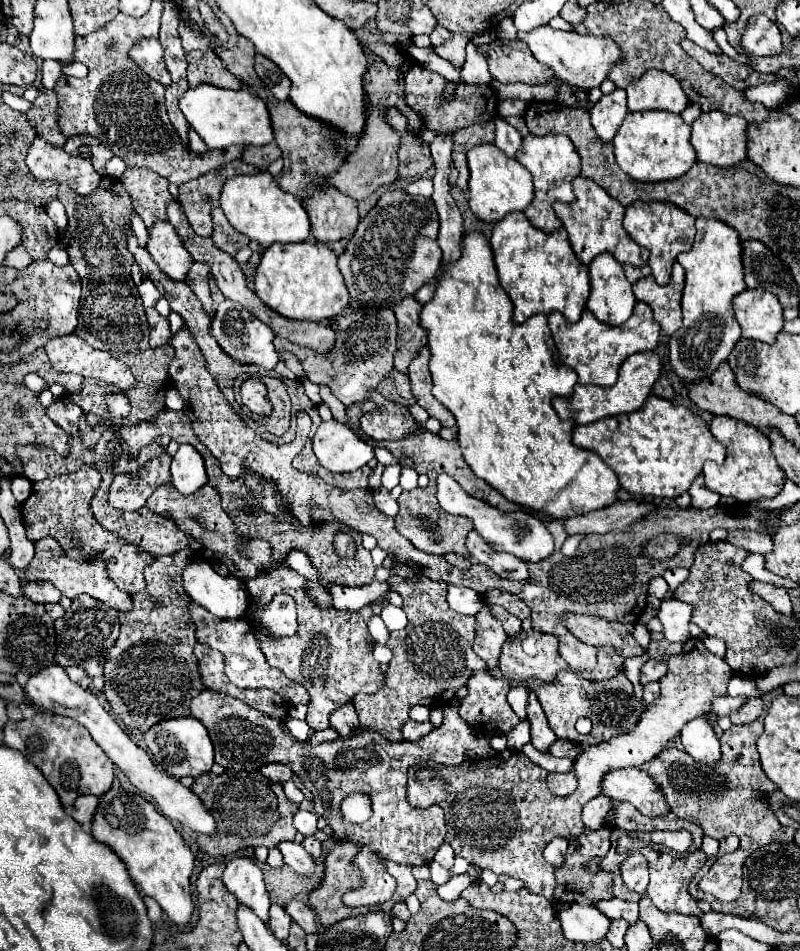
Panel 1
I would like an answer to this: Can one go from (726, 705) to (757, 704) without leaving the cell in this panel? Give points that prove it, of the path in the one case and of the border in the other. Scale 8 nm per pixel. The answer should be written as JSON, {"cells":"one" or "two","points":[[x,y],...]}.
{"cells":"two","points":[[729,716],[733,711],[737,711],[739,707],[742,707],[742,704],[745,704],[750,698]]}

